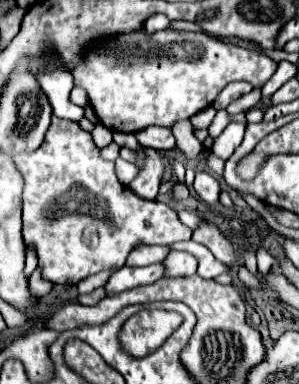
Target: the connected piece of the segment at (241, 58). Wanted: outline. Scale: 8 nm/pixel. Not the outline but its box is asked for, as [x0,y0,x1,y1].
[70,27,276,133]

